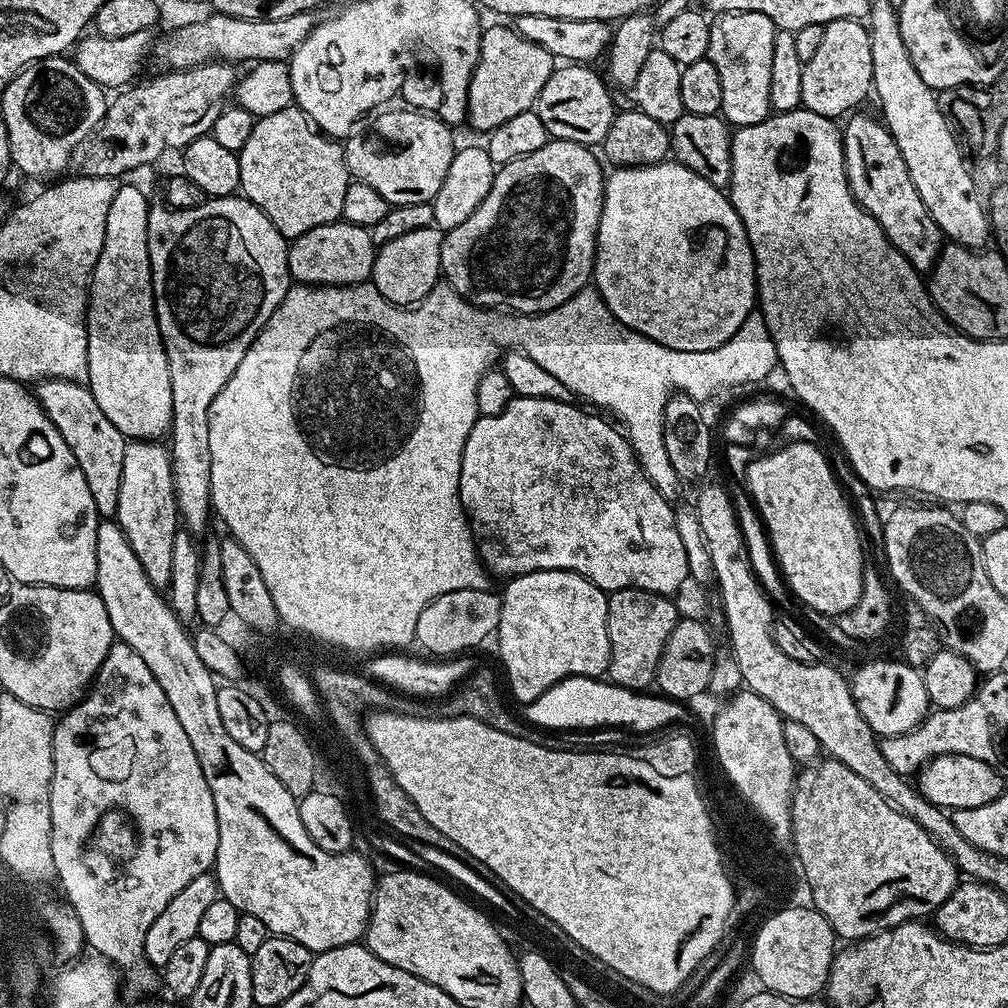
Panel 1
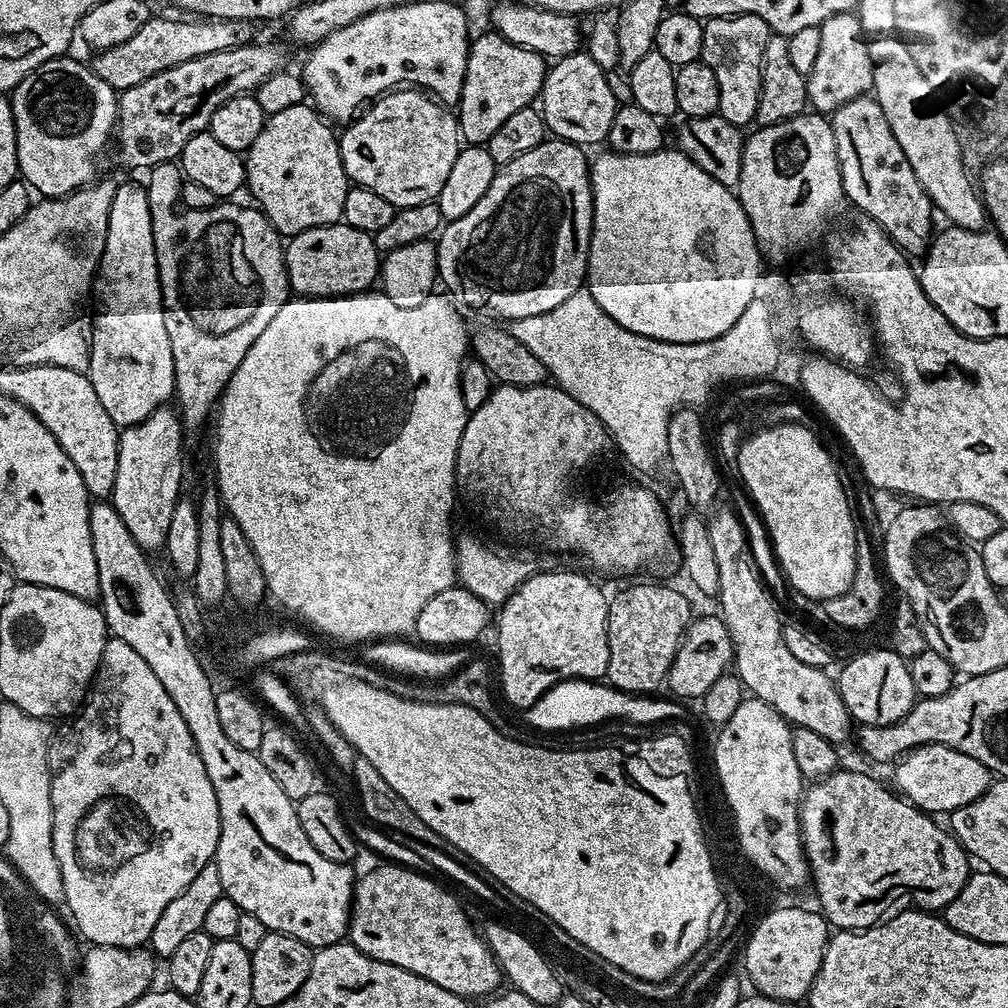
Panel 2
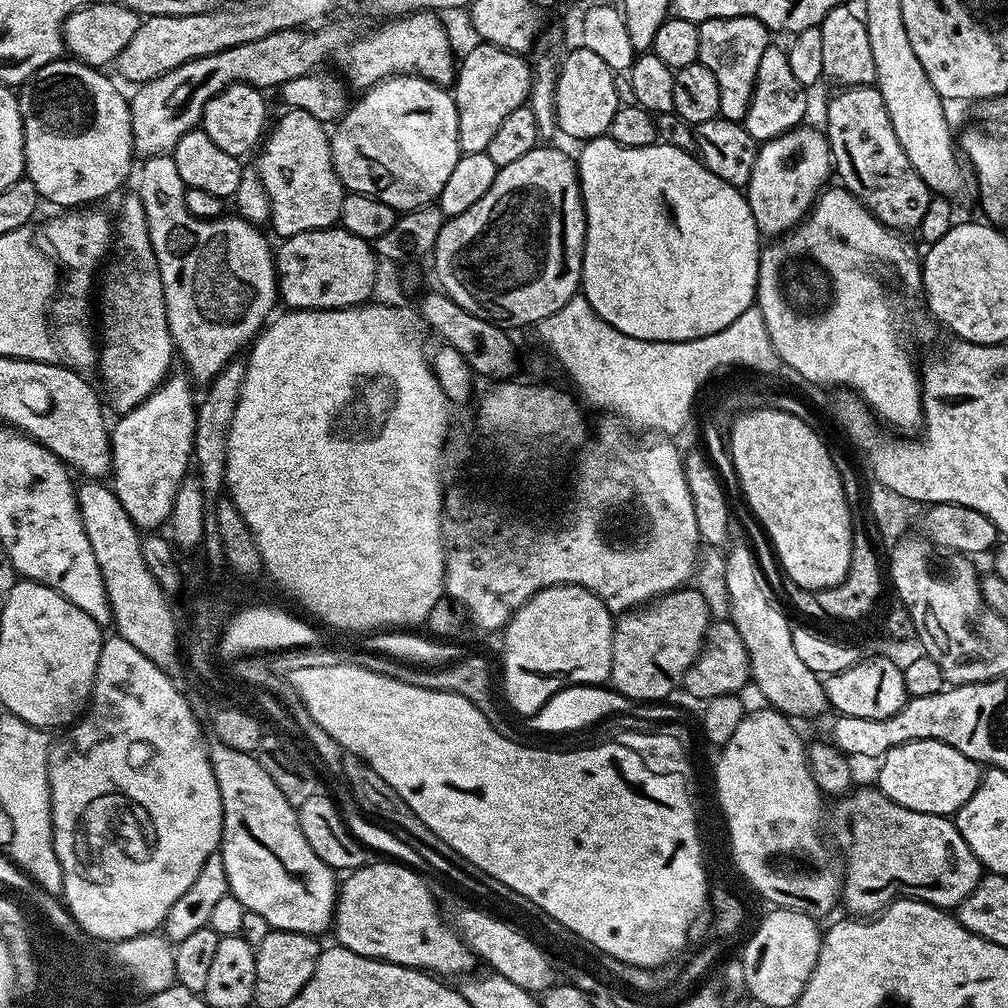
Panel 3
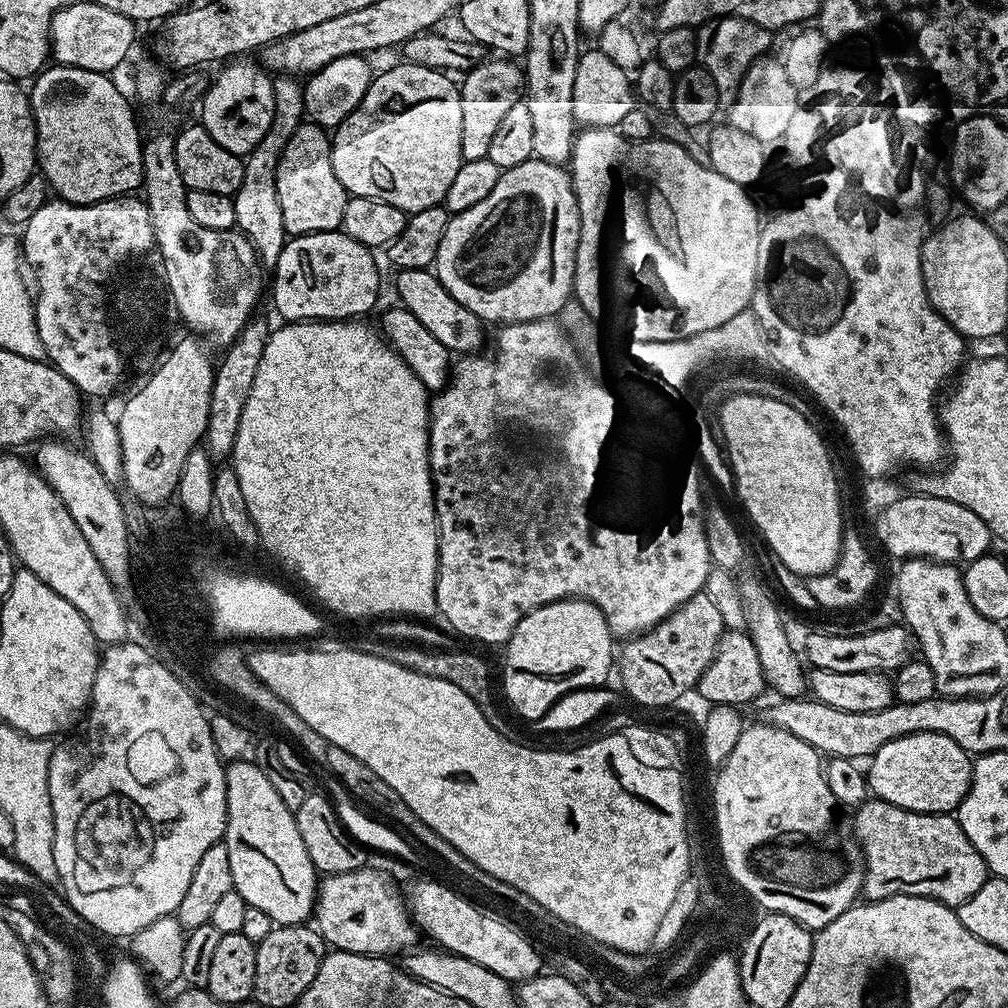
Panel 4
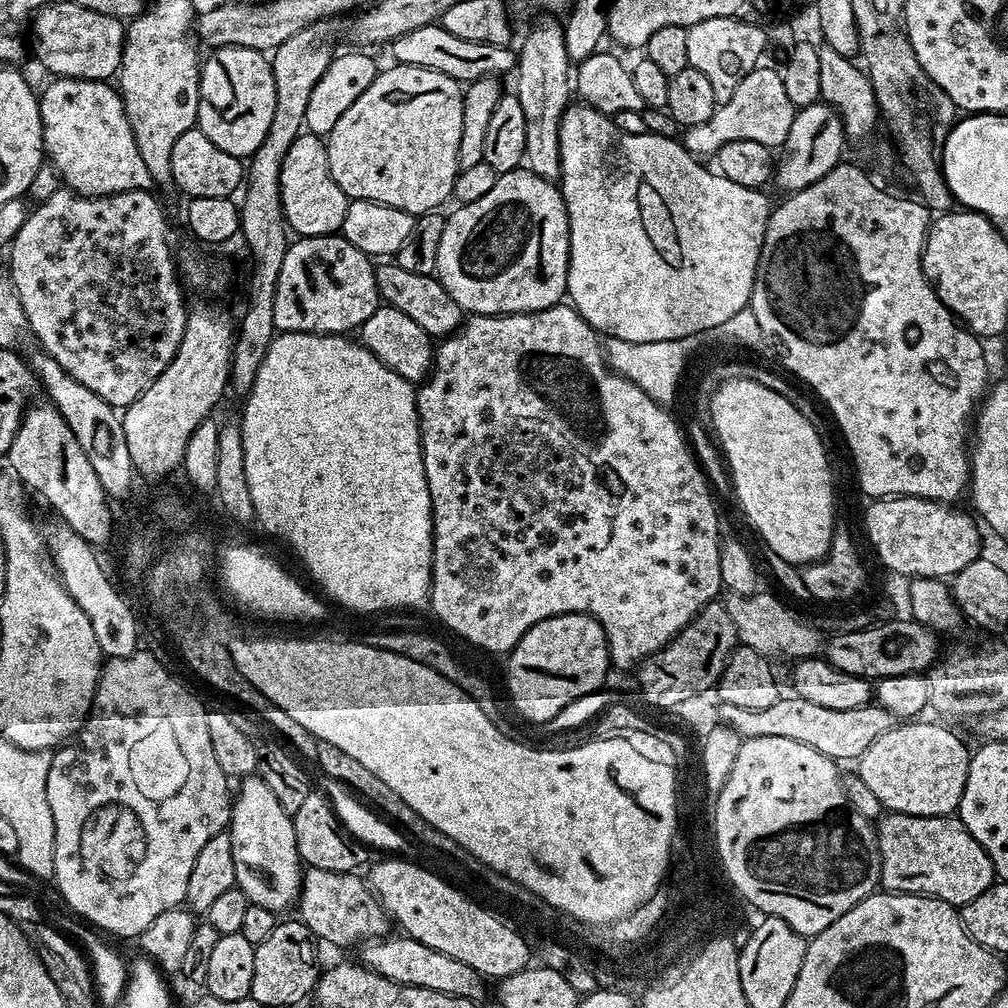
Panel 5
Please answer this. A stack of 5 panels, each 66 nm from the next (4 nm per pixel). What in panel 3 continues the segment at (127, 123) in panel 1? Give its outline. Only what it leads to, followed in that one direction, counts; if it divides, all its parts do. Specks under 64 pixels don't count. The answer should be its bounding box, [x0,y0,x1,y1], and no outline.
[128,22,354,158]

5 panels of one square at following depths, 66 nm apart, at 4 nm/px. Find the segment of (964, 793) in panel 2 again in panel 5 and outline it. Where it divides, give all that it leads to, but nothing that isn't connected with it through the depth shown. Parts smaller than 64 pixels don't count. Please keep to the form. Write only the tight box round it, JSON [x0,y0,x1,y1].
[858,722,970,816]

